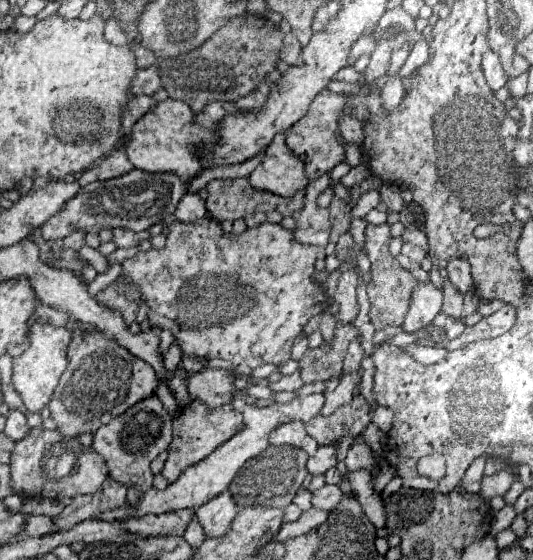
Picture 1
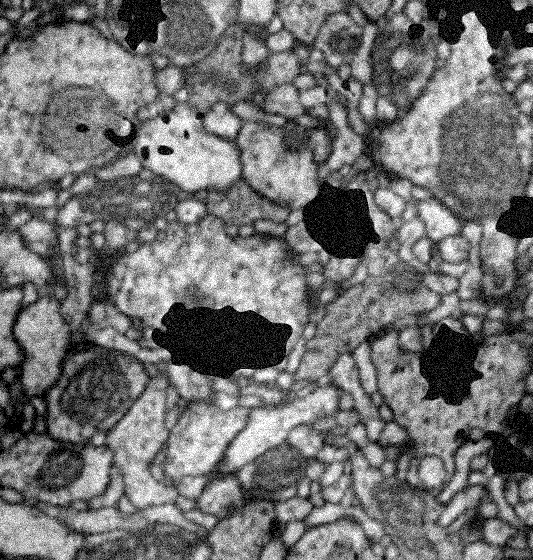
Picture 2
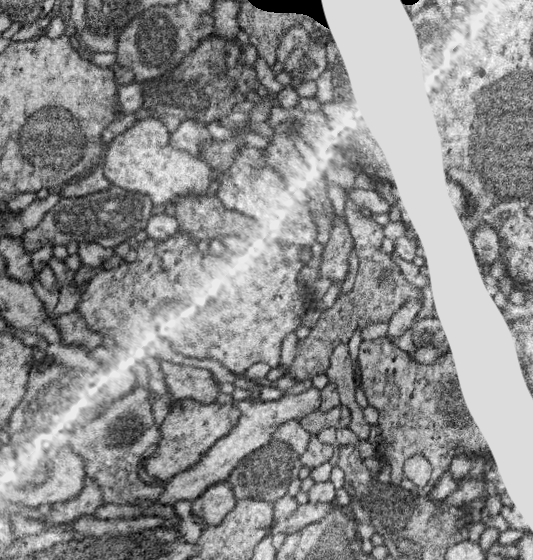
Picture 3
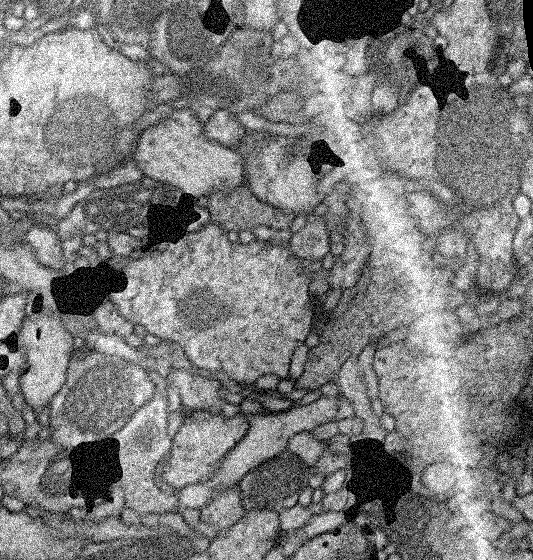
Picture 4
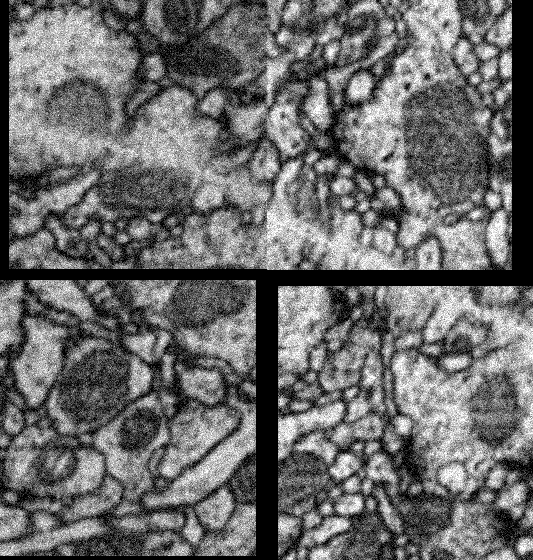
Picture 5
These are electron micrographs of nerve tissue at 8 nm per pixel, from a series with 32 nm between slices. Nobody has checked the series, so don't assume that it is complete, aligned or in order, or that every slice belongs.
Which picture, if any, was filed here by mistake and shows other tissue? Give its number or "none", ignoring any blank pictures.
none

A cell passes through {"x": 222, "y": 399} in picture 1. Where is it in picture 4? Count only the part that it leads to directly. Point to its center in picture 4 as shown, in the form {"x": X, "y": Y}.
{"x": 198, "y": 394}

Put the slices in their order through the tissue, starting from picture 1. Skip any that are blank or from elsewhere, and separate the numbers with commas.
1, 5, 3, 4, 2

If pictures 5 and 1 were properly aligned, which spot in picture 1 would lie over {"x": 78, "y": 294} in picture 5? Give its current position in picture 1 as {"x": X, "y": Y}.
{"x": 81, "y": 296}

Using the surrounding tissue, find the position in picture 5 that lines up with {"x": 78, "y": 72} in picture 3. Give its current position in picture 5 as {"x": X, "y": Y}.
{"x": 106, "y": 41}

